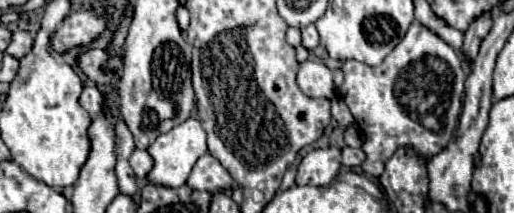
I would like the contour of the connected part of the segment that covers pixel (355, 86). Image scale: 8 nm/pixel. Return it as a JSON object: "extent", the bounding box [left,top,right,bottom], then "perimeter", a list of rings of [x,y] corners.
{"extent":[339,22,465,176],"perimeter":[[[413,22],[409,26],[409,32],[405,38],[395,46],[395,50],[375,68],[365,66],[361,62],[343,62],[343,86],[339,88],[341,98],[349,106],[363,138],[363,150],[367,154],[367,160],[363,162],[363,170],[369,176],[381,176],[385,160],[399,148],[405,146],[411,152],[417,152],[425,158],[433,158],[437,152],[441,152],[447,142],[451,140],[453,130],[457,128],[457,120],[461,114],[461,98],[463,98],[463,82],[465,72],[461,68],[459,54],[441,40],[433,30],[423,26],[421,22]]]}

